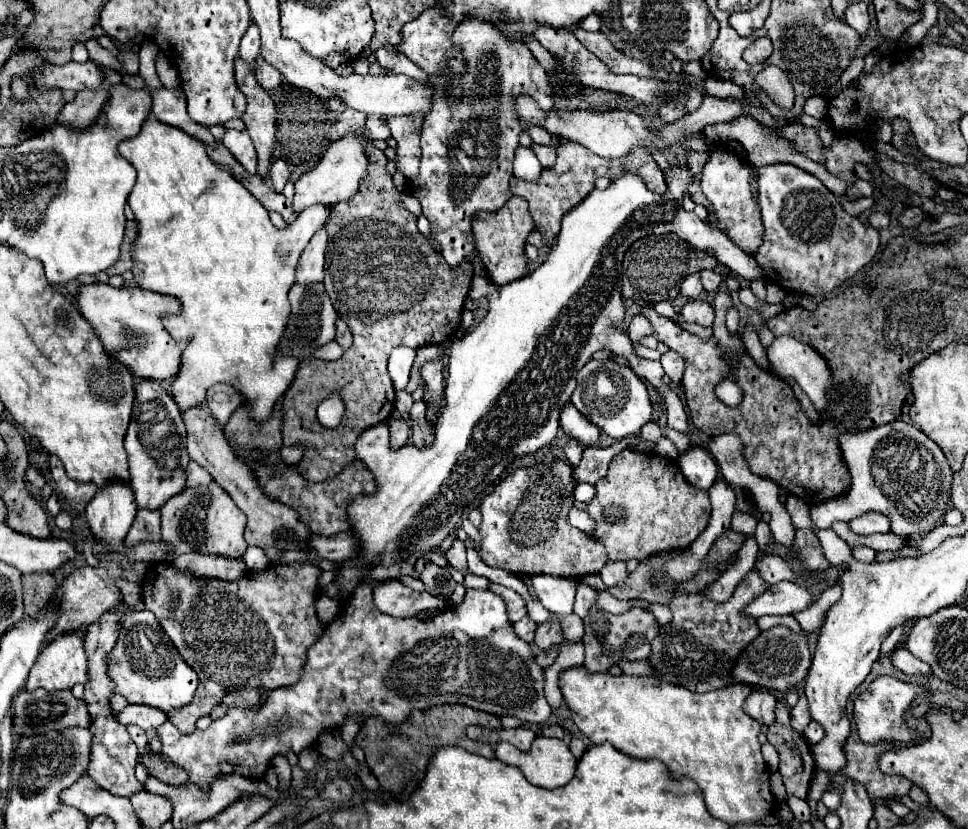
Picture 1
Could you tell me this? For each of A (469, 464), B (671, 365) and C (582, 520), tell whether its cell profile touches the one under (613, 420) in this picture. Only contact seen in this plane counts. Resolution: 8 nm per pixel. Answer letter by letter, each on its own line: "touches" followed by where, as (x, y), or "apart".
A: touches (576, 376)
B: apart
C: apart

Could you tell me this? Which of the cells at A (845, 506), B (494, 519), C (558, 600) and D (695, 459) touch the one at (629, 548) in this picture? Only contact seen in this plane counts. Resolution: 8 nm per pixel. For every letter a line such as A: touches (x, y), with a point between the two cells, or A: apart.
A: apart
B: touches (603, 544)
C: apart
D: touches (686, 478)

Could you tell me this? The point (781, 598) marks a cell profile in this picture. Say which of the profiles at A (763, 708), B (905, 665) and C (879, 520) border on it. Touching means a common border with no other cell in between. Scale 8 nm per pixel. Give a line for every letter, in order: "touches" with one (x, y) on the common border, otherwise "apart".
A: apart
B: apart
C: apart

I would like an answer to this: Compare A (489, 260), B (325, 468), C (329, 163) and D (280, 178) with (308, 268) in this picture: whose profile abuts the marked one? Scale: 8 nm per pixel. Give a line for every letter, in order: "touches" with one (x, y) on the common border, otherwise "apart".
A: apart
B: touches (325, 253)
C: apart
D: apart

